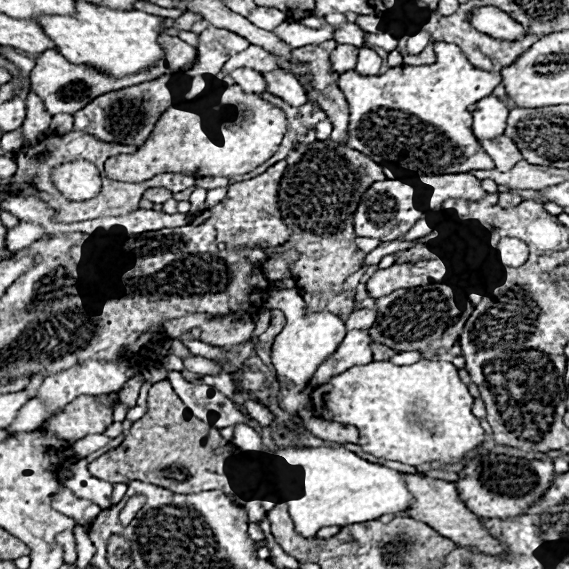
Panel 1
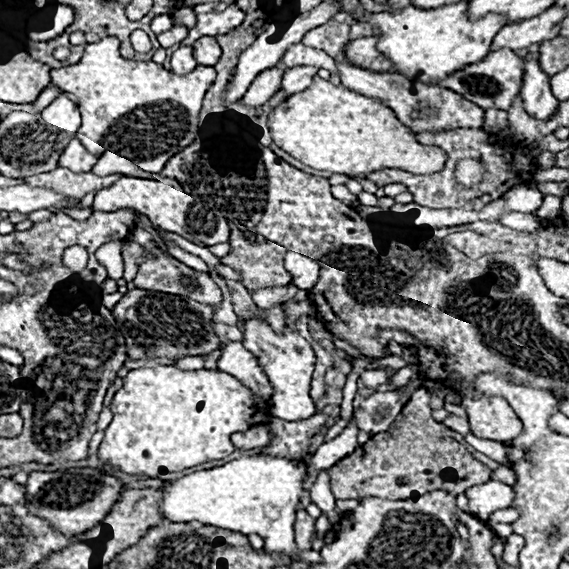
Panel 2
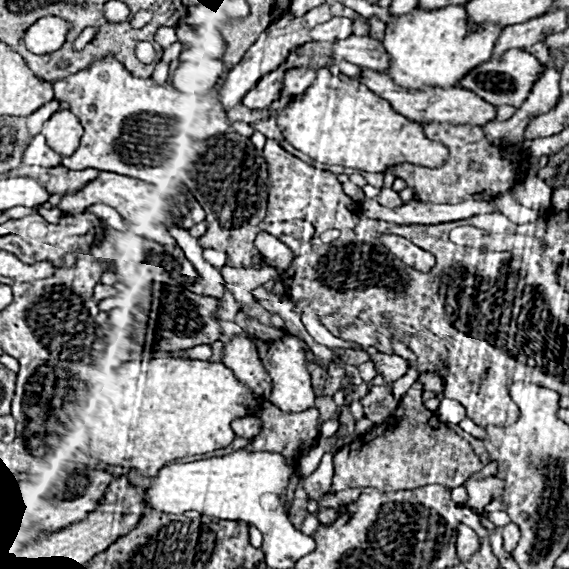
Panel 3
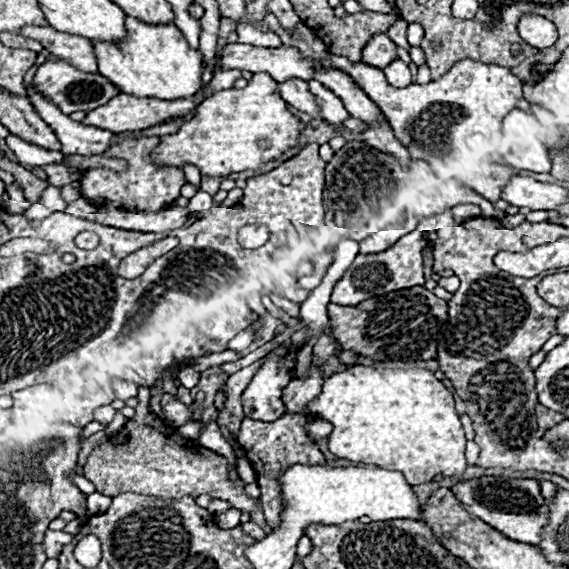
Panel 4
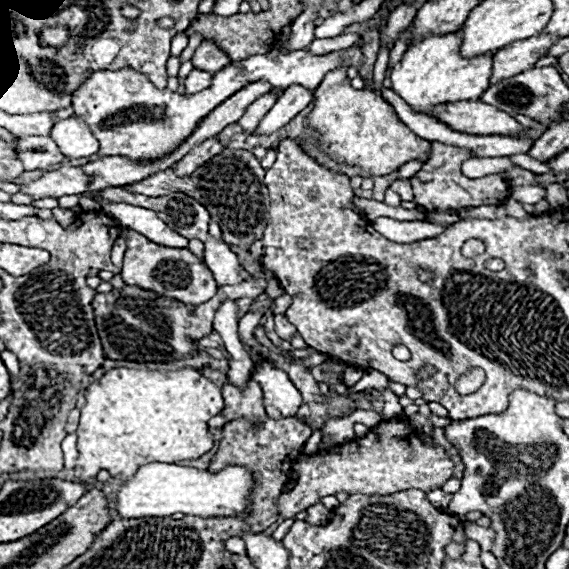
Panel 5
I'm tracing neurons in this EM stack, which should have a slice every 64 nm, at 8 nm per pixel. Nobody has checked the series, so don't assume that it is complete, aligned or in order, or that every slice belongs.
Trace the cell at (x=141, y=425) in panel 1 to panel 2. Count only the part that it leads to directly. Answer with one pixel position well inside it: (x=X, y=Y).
(x=417, y=456)

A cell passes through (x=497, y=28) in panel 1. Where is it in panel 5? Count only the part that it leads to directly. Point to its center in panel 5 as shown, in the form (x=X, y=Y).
(x=55, y=37)

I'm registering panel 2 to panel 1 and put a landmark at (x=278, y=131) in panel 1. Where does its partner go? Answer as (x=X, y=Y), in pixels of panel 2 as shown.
(x=274, y=124)

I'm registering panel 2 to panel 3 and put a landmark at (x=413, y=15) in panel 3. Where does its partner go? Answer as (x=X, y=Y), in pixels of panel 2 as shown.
(x=406, y=19)

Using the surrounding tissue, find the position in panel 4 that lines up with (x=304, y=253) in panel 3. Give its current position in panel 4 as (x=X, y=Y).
(x=247, y=260)

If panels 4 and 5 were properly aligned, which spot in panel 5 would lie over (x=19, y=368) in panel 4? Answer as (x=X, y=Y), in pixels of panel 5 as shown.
(x=540, y=374)

